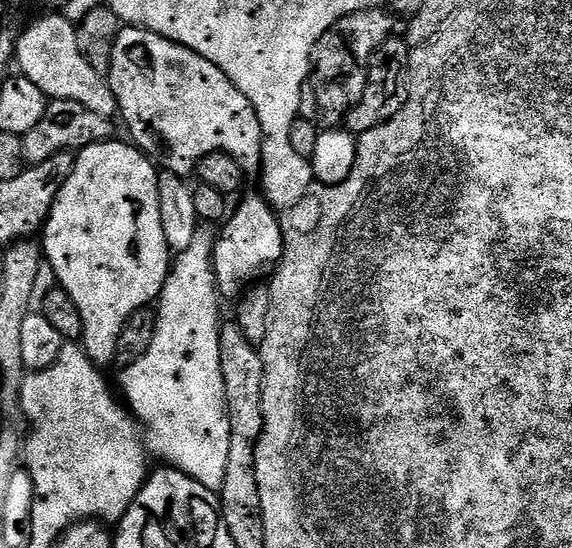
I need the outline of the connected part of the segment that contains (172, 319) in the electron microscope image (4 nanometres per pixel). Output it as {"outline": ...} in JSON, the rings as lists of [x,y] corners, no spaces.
{"outline":[[[208,228],[197,229],[194,236],[194,244],[190,248],[179,251],[175,255],[174,261],[170,266],[170,277],[162,288],[158,299],[158,309],[156,310],[156,331],[154,332],[154,344],[150,344],[150,352],[142,356],[132,366],[125,366],[119,371],[120,386],[124,389],[124,394],[128,397],[128,402],[132,405],[132,410],[136,413],[138,421],[144,425],[144,438],[148,441],[148,446],[160,458],[165,458],[169,467],[182,471],[183,474],[189,474],[198,484],[217,492],[222,488],[222,480],[226,480],[226,460],[230,457],[230,420],[228,419],[228,405],[224,399],[224,381],[222,380],[222,352],[220,351],[220,328],[222,319],[220,319],[220,302],[222,295],[216,289],[216,271],[212,269],[212,259],[214,257],[214,241]]]}

